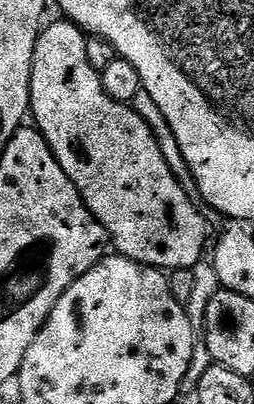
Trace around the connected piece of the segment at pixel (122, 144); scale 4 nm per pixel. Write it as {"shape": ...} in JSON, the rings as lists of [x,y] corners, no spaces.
{"shape":[[[49,21],[41,29],[34,48],[30,76],[30,118],[35,129],[39,130],[46,144],[50,144],[58,164],[62,164],[62,172],[70,176],[90,212],[104,225],[107,241],[111,249],[112,246],[116,249],[113,251],[119,257],[154,266],[165,272],[191,270],[205,257],[209,245],[208,226],[200,215],[199,205],[174,178],[146,120],[132,110],[131,105],[115,102],[106,96],[100,71],[90,68],[90,60],[86,60],[88,38],[84,31],[73,22],[59,21]]]}

